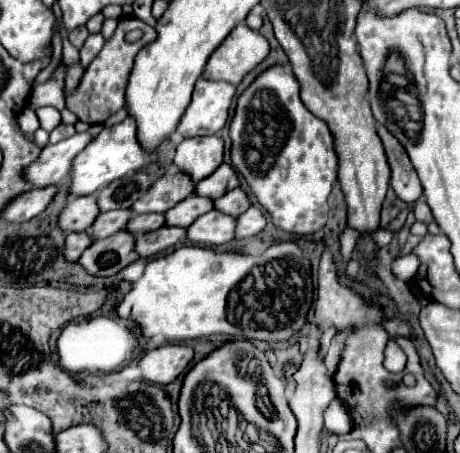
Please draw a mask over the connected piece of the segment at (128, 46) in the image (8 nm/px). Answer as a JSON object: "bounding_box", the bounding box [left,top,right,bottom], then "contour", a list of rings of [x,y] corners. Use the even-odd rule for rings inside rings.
{"bounding_box":[64,17,156,125],"contour":[[[120,17],[114,35],[104,43],[104,49],[96,55],[96,59],[84,69],[84,75],[82,75],[78,87],[74,91],[66,91],[64,89],[66,109],[70,109],[80,121],[92,123],[92,125],[104,123],[110,115],[120,111],[122,105],[124,105],[124,87],[126,87],[128,75],[130,75],[130,69],[132,69],[132,63],[134,63],[134,55],[146,43],[150,43],[154,39],[156,39],[154,27],[146,25],[142,19],[138,19],[138,17]],[[132,29],[142,29],[144,35],[138,41],[128,43],[126,41],[126,33],[132,31]]]}

